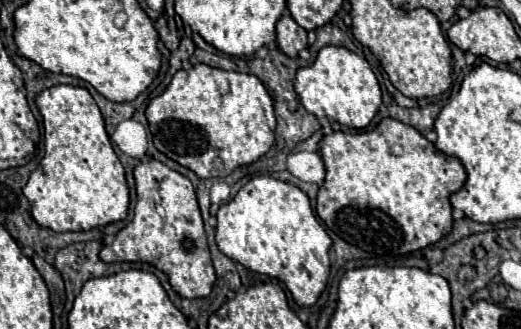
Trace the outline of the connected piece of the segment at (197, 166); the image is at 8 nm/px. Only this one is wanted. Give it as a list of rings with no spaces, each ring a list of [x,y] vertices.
[[[194,65],[190,71],[180,69],[164,93],[154,97],[146,107],[146,117],[154,137],[154,145],[166,157],[192,169],[198,177],[226,177],[234,169],[258,161],[274,145],[274,105],[264,83],[256,75],[214,69],[208,65]]]

